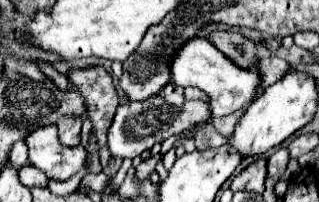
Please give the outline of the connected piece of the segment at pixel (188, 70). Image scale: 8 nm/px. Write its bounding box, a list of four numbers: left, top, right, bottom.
[170,38,260,116]

